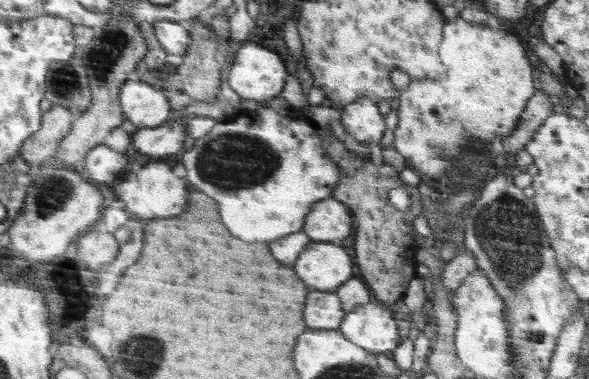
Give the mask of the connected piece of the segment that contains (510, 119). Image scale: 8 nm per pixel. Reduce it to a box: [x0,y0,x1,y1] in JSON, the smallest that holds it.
[393,16,536,179]

